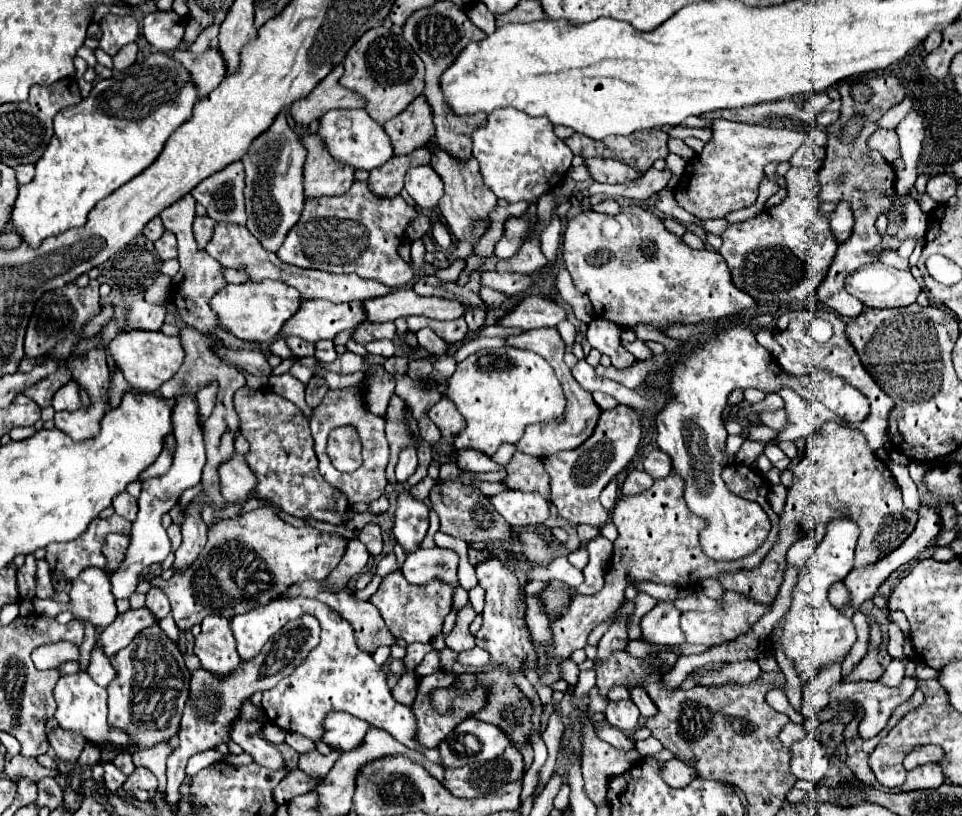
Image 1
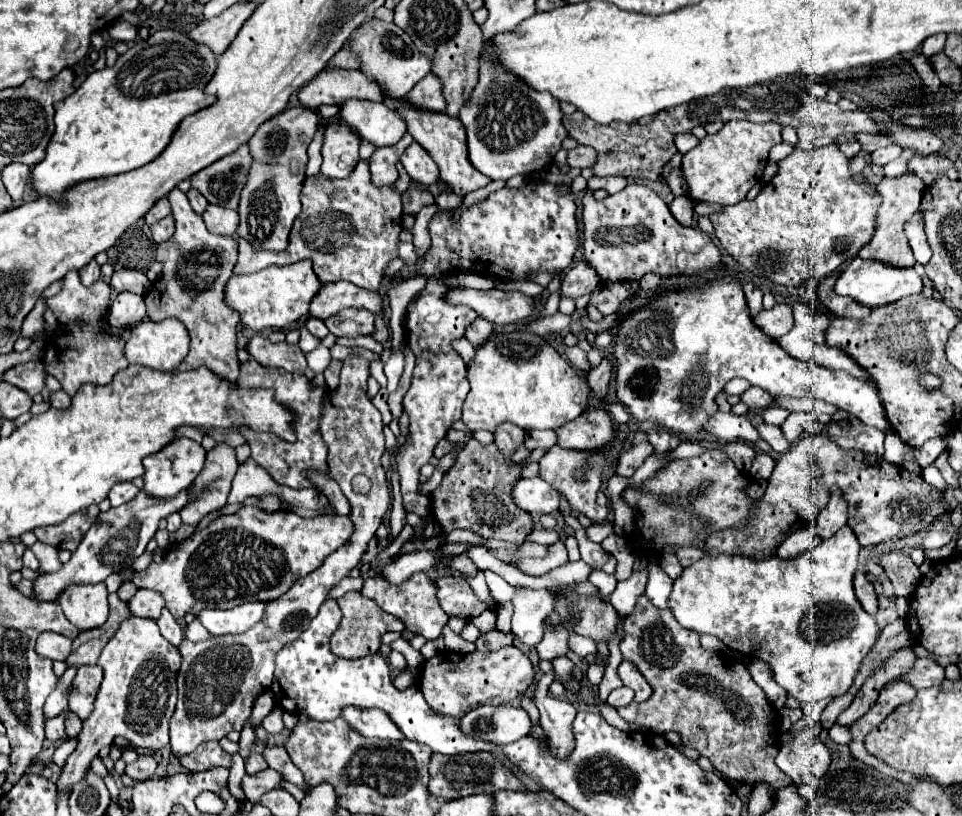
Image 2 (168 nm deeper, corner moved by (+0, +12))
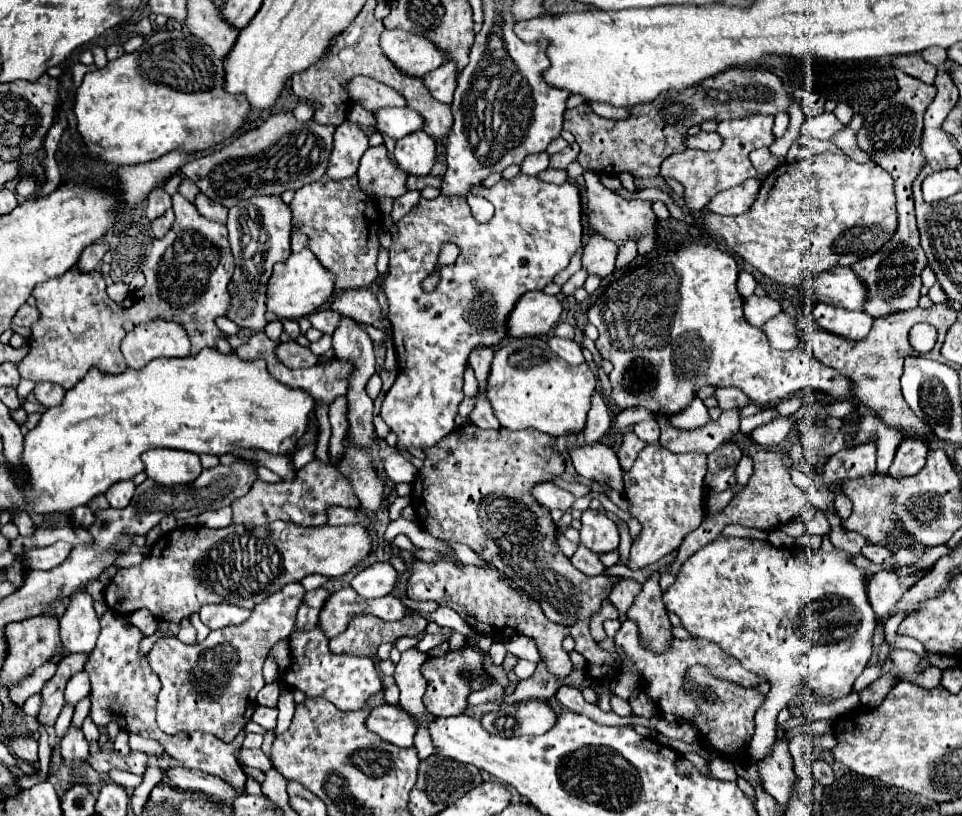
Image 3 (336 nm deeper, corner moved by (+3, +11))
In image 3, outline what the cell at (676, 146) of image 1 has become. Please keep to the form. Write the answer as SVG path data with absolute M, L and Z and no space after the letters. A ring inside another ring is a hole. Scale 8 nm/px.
M699 132L697 136L689 136L687 140L687 148L699 148L699 150L719 150L721 144L721 136L717 132Z

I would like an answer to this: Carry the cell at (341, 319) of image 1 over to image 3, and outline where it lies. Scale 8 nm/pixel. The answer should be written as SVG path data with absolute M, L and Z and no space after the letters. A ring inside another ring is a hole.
M359 288L359 290L347 290L343 294L339 294L331 308L335 312L341 312L345 316L353 316L355 320L359 320L359 324L367 324L367 326L375 326L383 332L391 330L389 320L385 318L379 302L377 302L377 294L367 290L367 288Z

